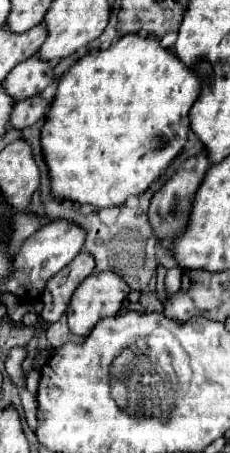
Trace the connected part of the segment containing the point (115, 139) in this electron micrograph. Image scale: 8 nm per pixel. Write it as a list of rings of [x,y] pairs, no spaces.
[[[125,35],[109,49],[81,57],[59,77],[57,93],[41,127],[41,153],[49,169],[51,195],[61,201],[103,209],[125,205],[129,195],[147,191],[185,145],[189,109],[199,97],[203,79],[209,79],[205,63],[197,65],[195,71],[185,67],[177,55],[163,49],[155,37]]]

